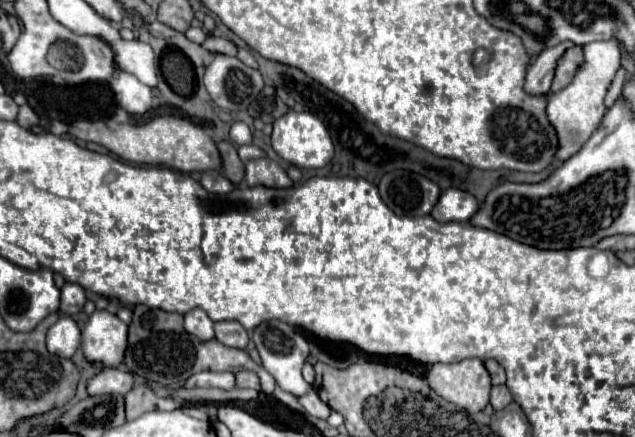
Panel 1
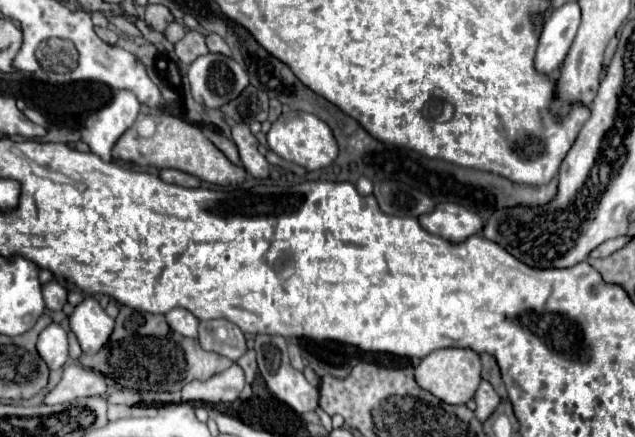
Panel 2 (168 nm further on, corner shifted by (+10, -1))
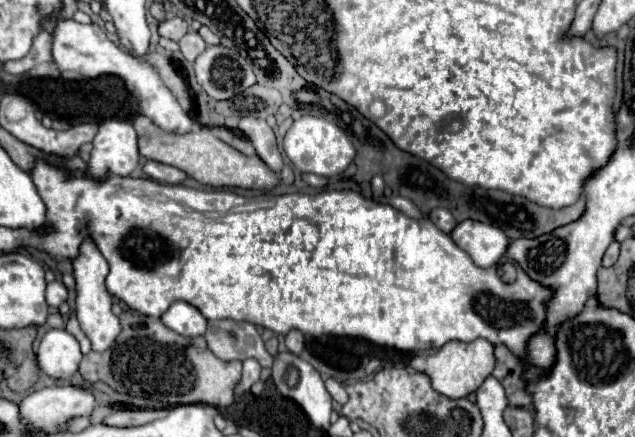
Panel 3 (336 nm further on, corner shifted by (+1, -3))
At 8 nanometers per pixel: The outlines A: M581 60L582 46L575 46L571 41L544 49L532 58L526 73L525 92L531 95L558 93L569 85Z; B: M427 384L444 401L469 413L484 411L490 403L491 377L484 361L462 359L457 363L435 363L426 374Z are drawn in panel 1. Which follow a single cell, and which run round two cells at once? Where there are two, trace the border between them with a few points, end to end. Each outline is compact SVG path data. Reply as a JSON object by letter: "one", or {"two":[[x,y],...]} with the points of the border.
{"A":{"two":[[574,46],[569,48],[556,62],[556,69],[549,90],[551,92]]},"B":"one"}

